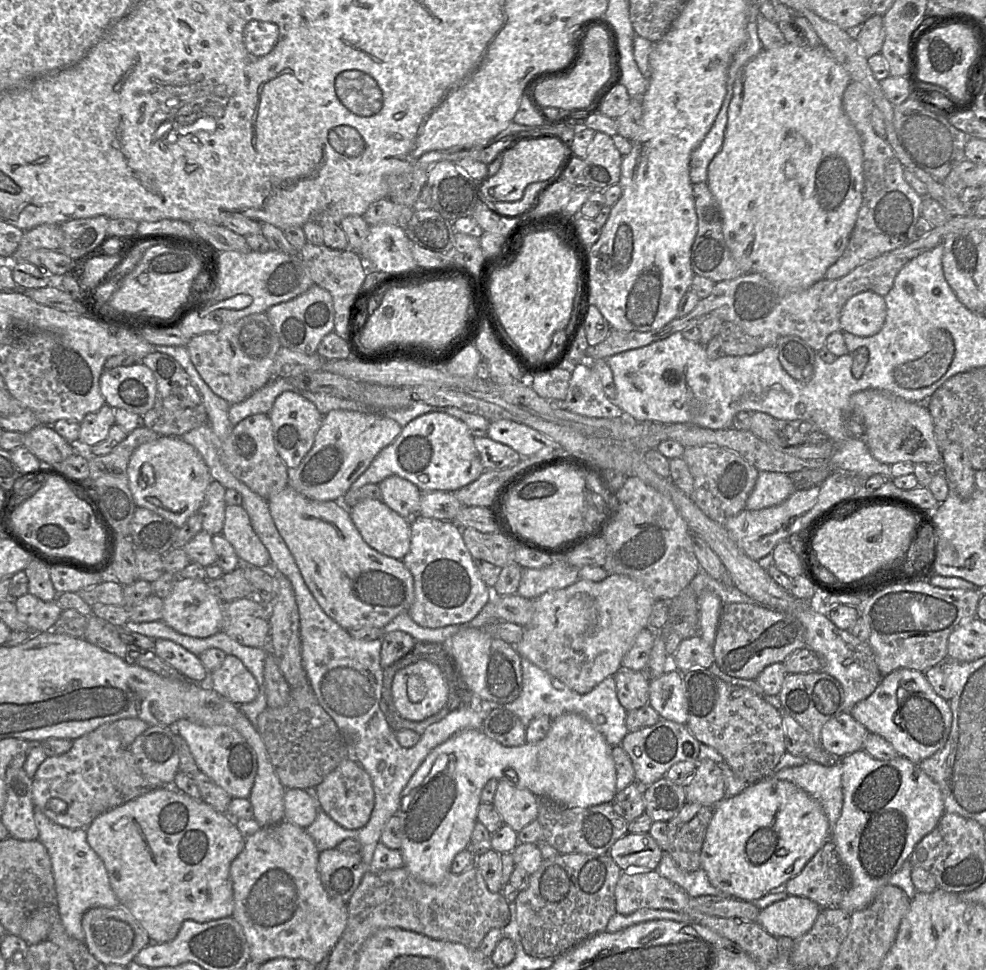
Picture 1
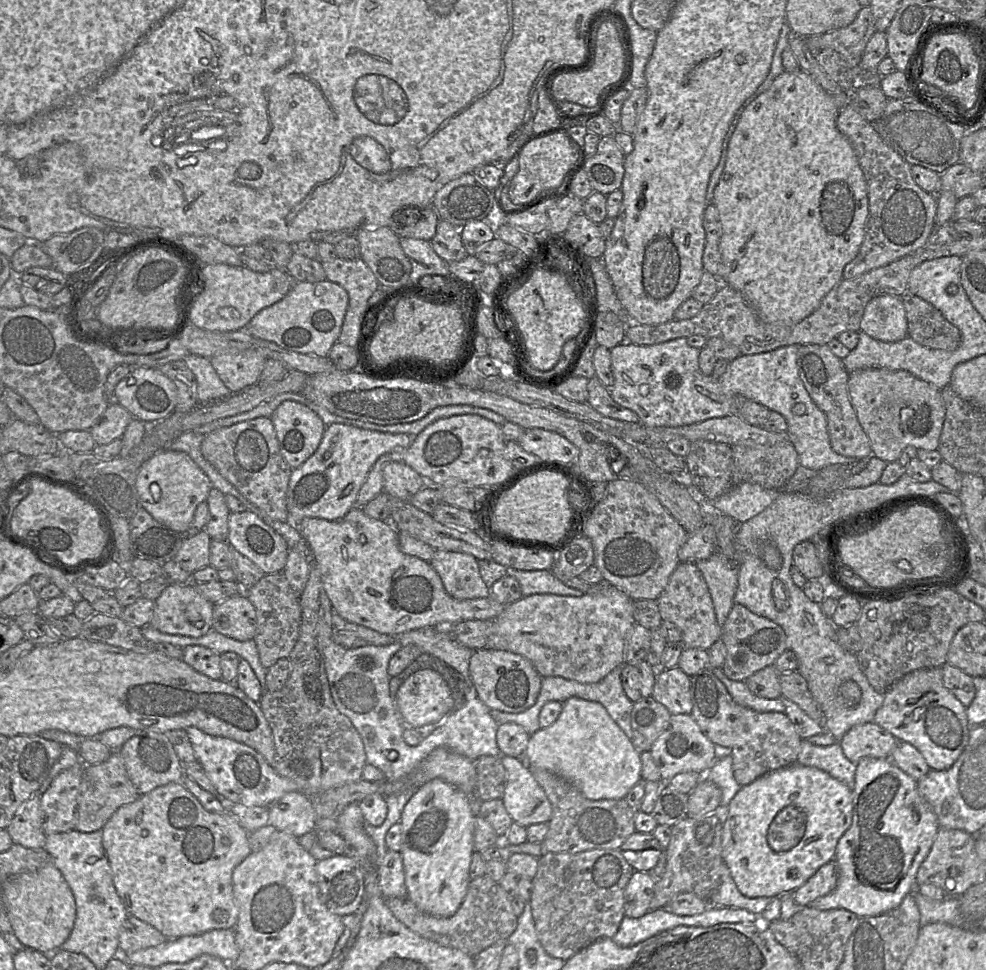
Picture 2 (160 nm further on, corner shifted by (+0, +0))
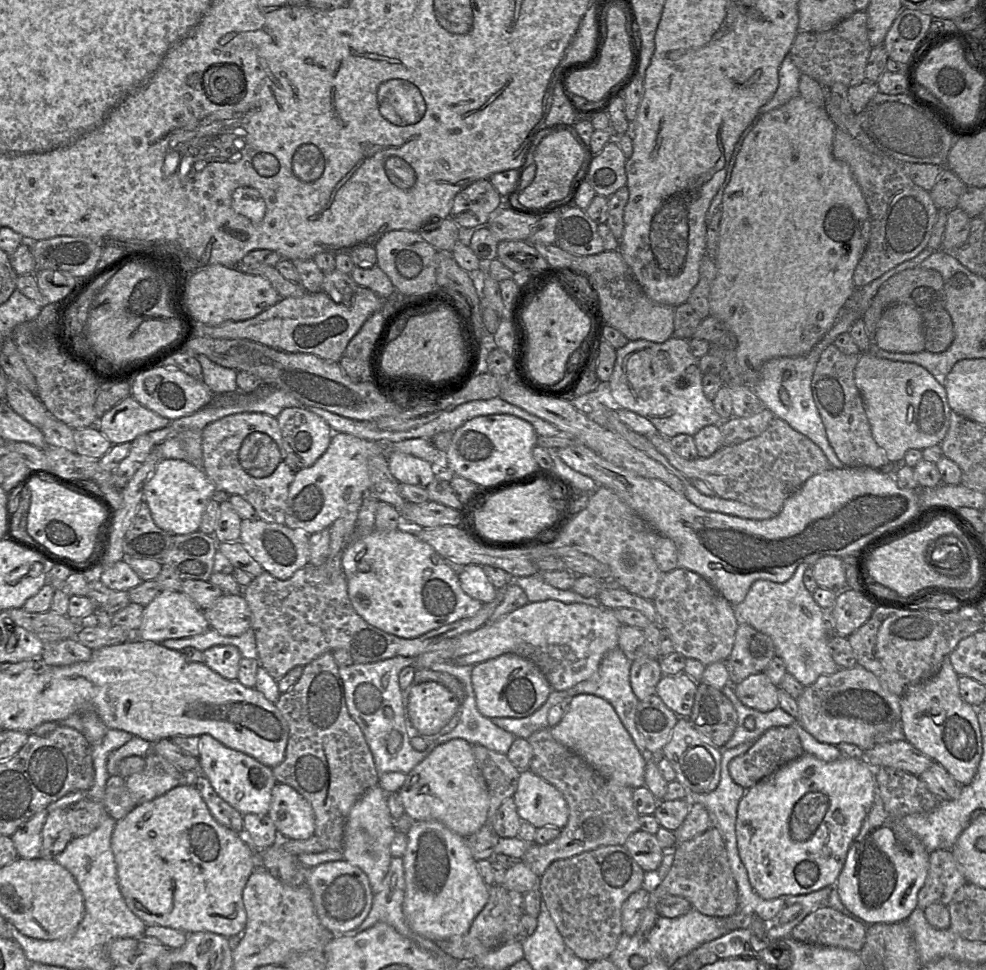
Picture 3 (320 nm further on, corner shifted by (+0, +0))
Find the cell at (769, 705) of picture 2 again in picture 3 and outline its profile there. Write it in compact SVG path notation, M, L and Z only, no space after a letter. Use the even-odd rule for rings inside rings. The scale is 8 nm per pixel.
M727 683L721 691L733 704L737 713L737 726L723 749L732 749L736 746L758 739L766 730L777 726L790 726L797 720L780 707L769 712L745 706L735 695L732 683Z

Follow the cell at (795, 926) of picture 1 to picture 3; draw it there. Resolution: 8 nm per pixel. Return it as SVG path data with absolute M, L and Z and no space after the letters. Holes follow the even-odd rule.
M876 795L859 834L849 847L834 887L848 911L865 924L905 921L918 906L918 892L928 874L929 855L901 819L885 811Z

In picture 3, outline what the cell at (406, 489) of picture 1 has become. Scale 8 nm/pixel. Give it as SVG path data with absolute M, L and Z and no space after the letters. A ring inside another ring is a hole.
M400 451L389 453L388 467L401 484L426 488L435 477L433 465L430 462Z

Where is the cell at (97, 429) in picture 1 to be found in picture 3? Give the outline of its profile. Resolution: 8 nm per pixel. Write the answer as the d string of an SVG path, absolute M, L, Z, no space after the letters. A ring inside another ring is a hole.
M129 395L105 412L97 427L115 445L131 443L137 436L163 428L170 422Z

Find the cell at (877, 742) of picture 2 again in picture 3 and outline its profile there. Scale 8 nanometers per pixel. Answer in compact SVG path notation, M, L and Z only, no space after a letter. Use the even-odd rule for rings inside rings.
M905 740L878 743L863 752L863 759L871 768L889 767L919 777L932 760Z

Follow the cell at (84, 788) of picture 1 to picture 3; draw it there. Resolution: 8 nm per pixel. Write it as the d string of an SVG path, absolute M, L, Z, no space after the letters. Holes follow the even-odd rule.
M67 809L51 812L42 829L41 858L55 859L73 839L67 822Z

